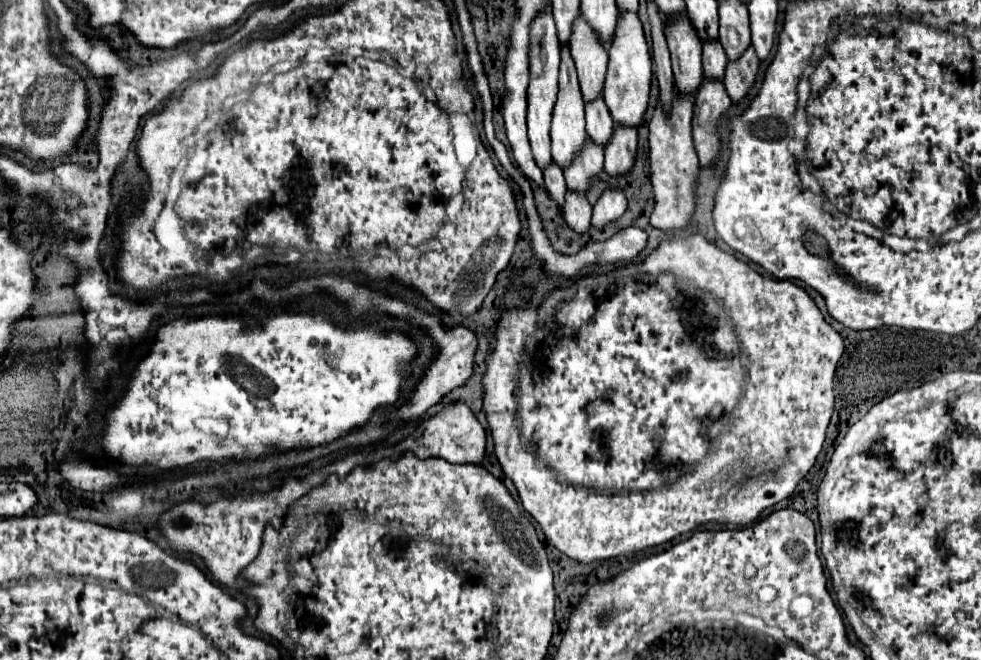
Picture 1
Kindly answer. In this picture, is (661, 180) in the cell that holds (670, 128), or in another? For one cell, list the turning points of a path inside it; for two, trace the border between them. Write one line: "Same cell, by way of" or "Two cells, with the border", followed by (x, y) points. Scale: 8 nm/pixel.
Same cell, by way of (664, 155)

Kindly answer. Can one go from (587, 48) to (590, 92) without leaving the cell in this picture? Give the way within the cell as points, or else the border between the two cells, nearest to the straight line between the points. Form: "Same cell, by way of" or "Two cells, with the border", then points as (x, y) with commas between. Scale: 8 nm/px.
Same cell, by way of (588, 90)

